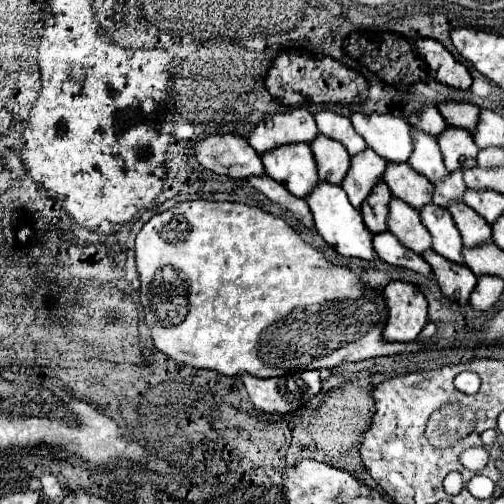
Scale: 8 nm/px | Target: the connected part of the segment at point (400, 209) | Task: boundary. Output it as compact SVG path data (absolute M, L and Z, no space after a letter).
M400 199L390 201L390 215L388 215L388 231L408 249L418 255L424 255L432 249L432 237L428 229L420 221L420 213L406 205Z

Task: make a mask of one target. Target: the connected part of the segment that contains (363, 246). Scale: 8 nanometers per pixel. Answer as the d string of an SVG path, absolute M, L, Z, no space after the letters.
M320 183L306 197L306 201L308 201L310 209L312 209L318 233L322 235L322 239L330 247L334 247L344 257L356 257L356 259L364 259L364 261L376 261L376 251L372 247L372 233L366 229L366 225L362 221L362 213L350 205L350 201L348 201L348 197L346 197L346 193L344 193L342 187Z

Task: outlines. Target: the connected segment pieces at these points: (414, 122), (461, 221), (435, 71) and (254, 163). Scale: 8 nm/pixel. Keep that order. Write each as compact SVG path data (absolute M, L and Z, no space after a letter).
M428 107L428 109L422 109L420 113L414 113L410 117L410 125L426 135L432 135L432 137L438 137L444 133L444 129L448 127L444 117L440 117L438 109L436 107Z
M452 203L448 205L448 211L462 235L464 247L472 249L472 247L480 247L492 241L492 227L488 227L488 223L476 211L468 209L468 205Z
M418 39L416 41L420 57L428 63L430 77L442 85L454 87L454 89L470 89L472 77L464 63L460 63L442 43L434 39Z
M210 135L202 139L196 143L196 159L212 173L230 175L232 179L264 175L260 155L244 137L236 135Z

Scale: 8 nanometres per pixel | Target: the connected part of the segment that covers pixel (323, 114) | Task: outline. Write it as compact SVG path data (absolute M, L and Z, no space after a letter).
M320 111L314 117L316 117L316 125L318 125L320 133L330 137L330 139L340 141L352 157L366 149L364 139L354 131L354 127L352 127L348 117L338 115L334 111Z

